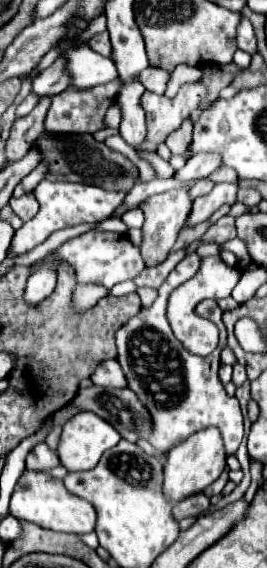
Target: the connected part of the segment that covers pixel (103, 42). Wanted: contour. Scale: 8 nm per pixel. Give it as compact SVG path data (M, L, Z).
M104 31L104 33L98 33L98 35L94 35L92 39L90 39L90 45L94 47L94 51L98 51L100 55L106 55L106 57L110 57L110 51L112 51L112 47L110 47L110 37L108 37L108 33Z

